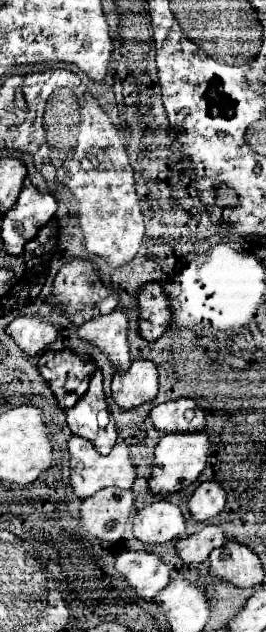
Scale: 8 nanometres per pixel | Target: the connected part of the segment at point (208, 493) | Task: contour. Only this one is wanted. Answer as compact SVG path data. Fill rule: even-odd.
M207 480L201 482L189 498L189 512L193 520L209 520L225 508L225 502L227 492L221 488L221 484L215 480Z

